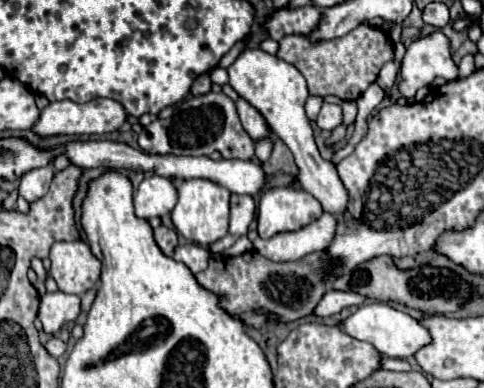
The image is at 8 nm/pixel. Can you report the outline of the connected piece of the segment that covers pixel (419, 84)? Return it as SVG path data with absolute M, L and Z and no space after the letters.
M436 30L428 36L416 38L406 48L406 54L404 54L404 60L402 60L402 66L400 66L400 78L402 80L398 82L398 90L404 98L414 98L418 88L430 88L434 78L438 78L438 76L442 76L446 80L458 78L458 68L452 60L452 54L450 54L450 40L440 30Z

